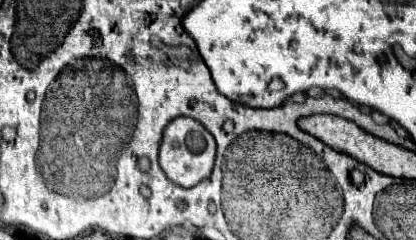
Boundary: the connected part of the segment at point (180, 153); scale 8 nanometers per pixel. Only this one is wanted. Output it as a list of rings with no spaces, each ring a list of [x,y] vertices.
[[[175,118],[163,132],[159,148],[159,166],[173,184],[181,188],[191,188],[201,180],[209,178],[215,164],[215,150],[217,150],[215,138],[213,134],[207,132],[207,128],[203,128],[201,122],[193,118]]]

